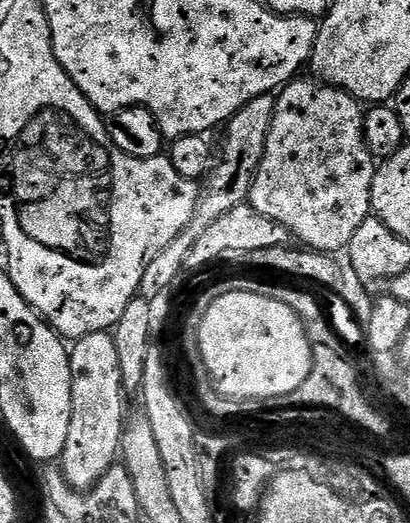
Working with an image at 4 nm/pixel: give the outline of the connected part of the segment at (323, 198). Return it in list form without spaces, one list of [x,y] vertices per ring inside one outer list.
[[[294,79],[276,94],[271,131],[248,204],[259,215],[275,219],[302,246],[318,253],[337,255],[348,250],[351,235],[371,215],[371,183],[375,158],[365,146],[362,102],[347,91],[320,80]]]

